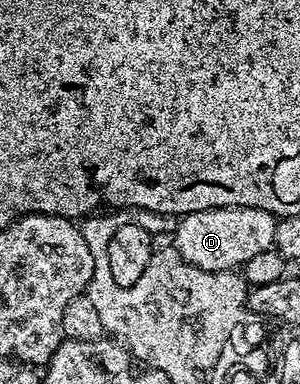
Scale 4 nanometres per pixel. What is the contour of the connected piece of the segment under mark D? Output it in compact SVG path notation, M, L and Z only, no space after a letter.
M213 208L212 210L200 210L189 212L177 221L177 228L172 232L172 244L177 248L183 259L200 270L210 272L228 272L241 269L248 258L256 254L264 254L264 250L274 248L274 235L278 220L271 212L265 212L259 208Z

